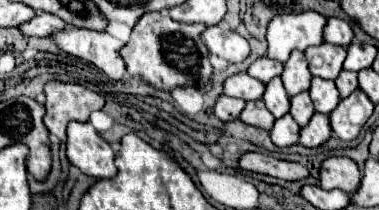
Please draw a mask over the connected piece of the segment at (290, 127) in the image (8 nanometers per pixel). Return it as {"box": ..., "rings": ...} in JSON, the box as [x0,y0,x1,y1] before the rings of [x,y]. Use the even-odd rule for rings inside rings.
{"box":[271,114,299,148],"rings":[[[291,114],[281,116],[281,118],[275,120],[275,124],[271,128],[271,140],[279,148],[285,148],[285,146],[291,146],[291,144],[299,142],[299,126],[295,124]]]}

